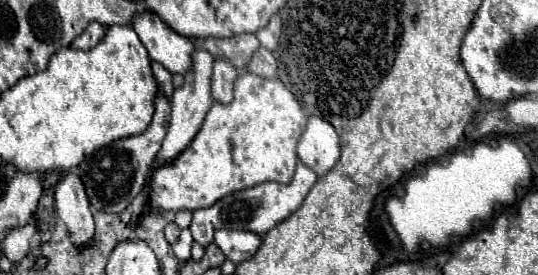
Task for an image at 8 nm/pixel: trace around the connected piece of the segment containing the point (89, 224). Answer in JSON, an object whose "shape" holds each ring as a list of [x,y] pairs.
{"shape":[[[68,173],[58,181],[54,201],[60,219],[68,225],[72,243],[90,243],[94,237],[94,221],[84,183],[76,173]]]}

